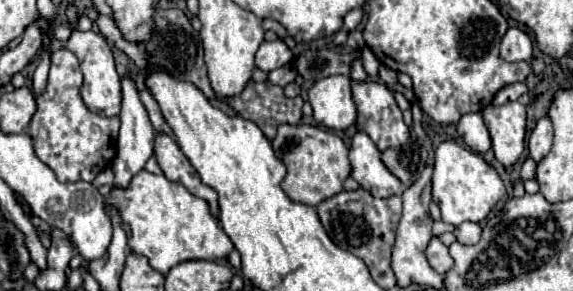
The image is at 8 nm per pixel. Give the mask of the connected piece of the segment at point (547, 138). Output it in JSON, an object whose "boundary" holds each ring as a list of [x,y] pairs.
{"boundary":[[[545,115],[537,121],[537,127],[533,129],[531,137],[529,137],[529,155],[535,159],[535,161],[541,161],[549,149],[551,149],[551,141],[553,141],[553,125],[551,125],[551,119]]]}

